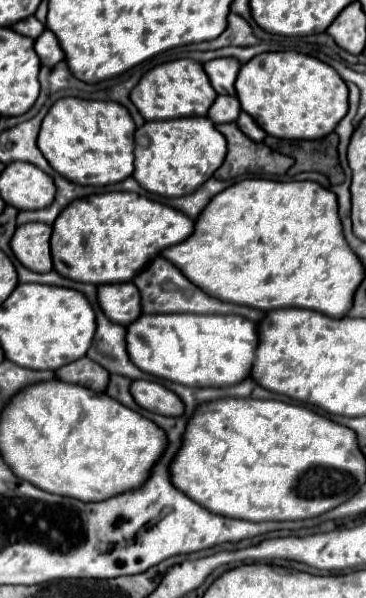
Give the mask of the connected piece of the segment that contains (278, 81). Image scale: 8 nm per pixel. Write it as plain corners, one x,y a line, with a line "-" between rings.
261,53
245,63
235,81
241,109
269,135
279,139
321,139
347,113
347,85
337,71
303,53

